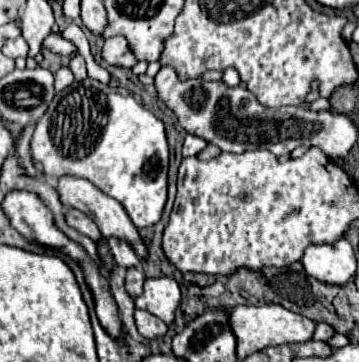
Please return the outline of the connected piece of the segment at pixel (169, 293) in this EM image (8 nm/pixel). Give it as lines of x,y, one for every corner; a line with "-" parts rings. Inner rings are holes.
170,277
146,279
144,293
136,297
136,309
150,311
168,325
174,321
178,303
180,303
180,287

